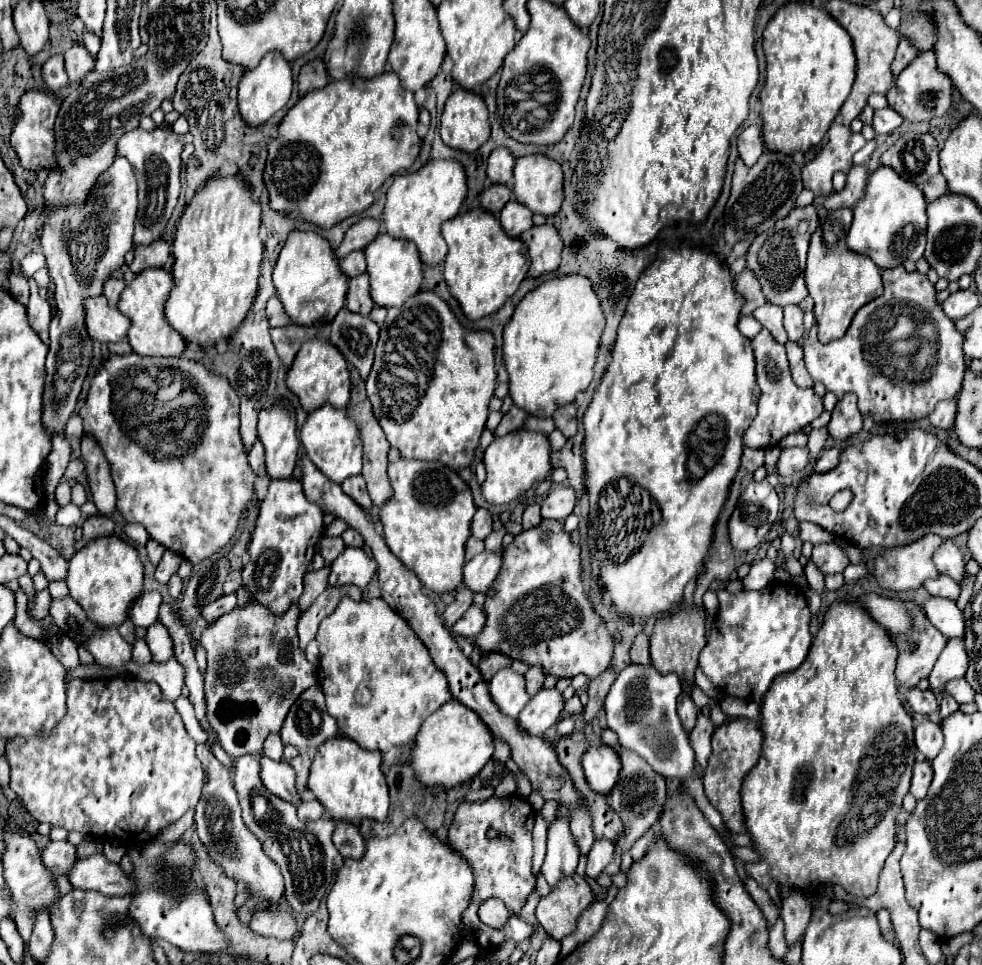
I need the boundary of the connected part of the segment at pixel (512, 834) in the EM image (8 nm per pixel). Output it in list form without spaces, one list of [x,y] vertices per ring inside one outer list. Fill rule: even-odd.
[[[518,794],[506,796],[506,798],[492,796],[492,798],[482,800],[482,802],[462,802],[456,810],[452,826],[448,830],[448,846],[456,854],[466,858],[468,864],[472,866],[472,872],[474,872],[474,890],[472,890],[470,906],[462,914],[462,922],[474,934],[476,942],[482,948],[498,946],[504,940],[522,942],[522,940],[528,940],[534,932],[534,928],[528,926],[518,916],[518,912],[522,910],[522,906],[526,904],[528,896],[532,894],[532,890],[536,886],[536,880],[534,880],[532,870],[530,870],[532,868],[534,820],[536,820],[536,810],[530,806],[528,800],[524,800]],[[490,828],[502,832],[502,836],[490,840],[488,838]],[[488,898],[500,898],[506,904],[506,908],[512,912],[512,916],[508,918],[508,922],[502,930],[492,930],[492,928],[484,926],[478,918],[478,908]]]

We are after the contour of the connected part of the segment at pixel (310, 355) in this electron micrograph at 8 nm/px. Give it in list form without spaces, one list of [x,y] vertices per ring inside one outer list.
[[[308,340],[302,344],[300,352],[294,358],[294,364],[288,370],[286,386],[300,400],[300,406],[306,412],[314,412],[324,404],[332,404],[336,408],[346,408],[350,400],[350,376],[346,368],[344,356],[340,356],[338,348],[332,348],[328,340]]]

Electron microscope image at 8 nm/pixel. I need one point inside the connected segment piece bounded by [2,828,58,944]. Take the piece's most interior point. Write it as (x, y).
(30, 884)

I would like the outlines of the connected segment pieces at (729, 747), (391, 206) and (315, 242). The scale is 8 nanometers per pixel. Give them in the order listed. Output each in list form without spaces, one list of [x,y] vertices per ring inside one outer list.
[[[736,718],[730,720],[714,730],[712,736],[712,754],[708,760],[708,768],[704,772],[704,792],[710,800],[710,804],[720,812],[726,828],[730,828],[736,834],[746,832],[742,806],[740,806],[740,788],[742,780],[748,774],[748,770],[758,762],[762,748],[762,732],[758,728],[758,722],[748,718]]]
[[[430,160],[414,174],[396,176],[388,188],[382,222],[392,238],[410,240],[416,244],[422,264],[436,266],[446,256],[446,244],[440,236],[440,226],[452,220],[466,198],[466,174],[456,160]]]
[[[290,232],[274,266],[272,278],[286,314],[298,326],[328,324],[344,306],[348,278],[342,276],[328,240],[314,232]]]

